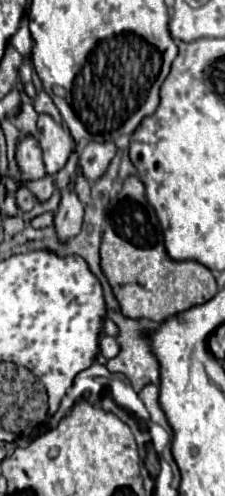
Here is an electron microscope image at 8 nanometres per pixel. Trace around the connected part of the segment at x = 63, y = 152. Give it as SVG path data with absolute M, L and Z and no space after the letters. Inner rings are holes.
M50 115L38 117L38 131L36 139L40 141L44 153L44 165L48 175L56 175L68 161L72 153L72 139L62 125L58 125Z

